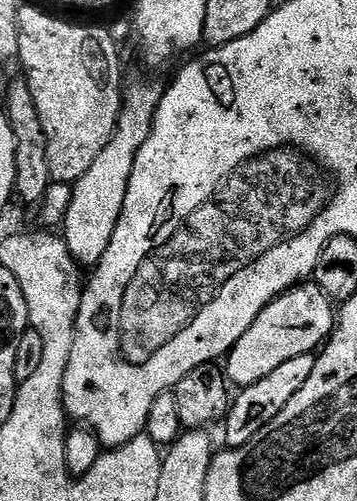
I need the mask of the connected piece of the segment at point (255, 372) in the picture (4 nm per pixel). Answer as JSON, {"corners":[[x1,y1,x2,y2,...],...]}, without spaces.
{"corners":[[313,282,299,283,266,306,224,362,227,379,238,388,251,386,287,360,317,351,336,325,333,301]]}

